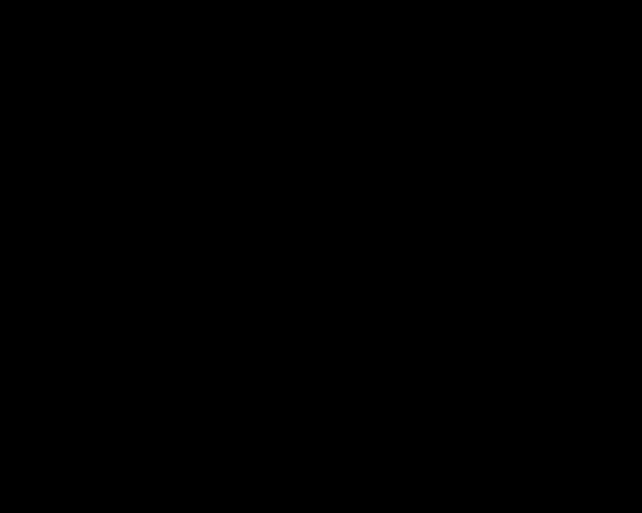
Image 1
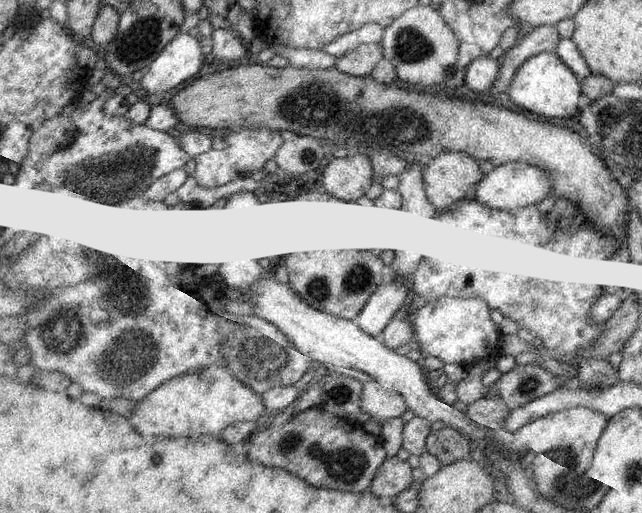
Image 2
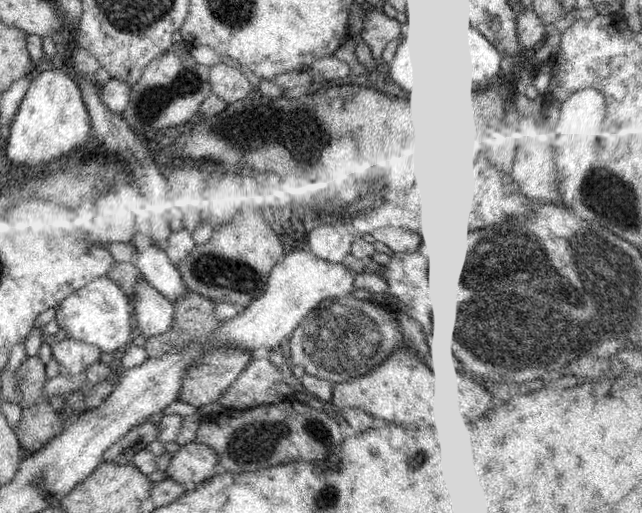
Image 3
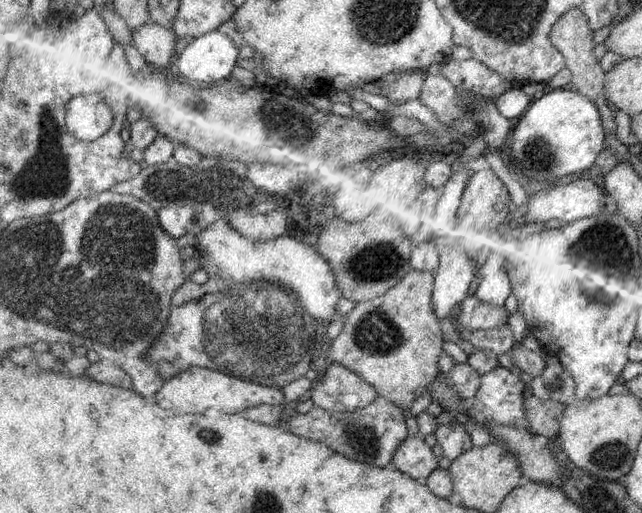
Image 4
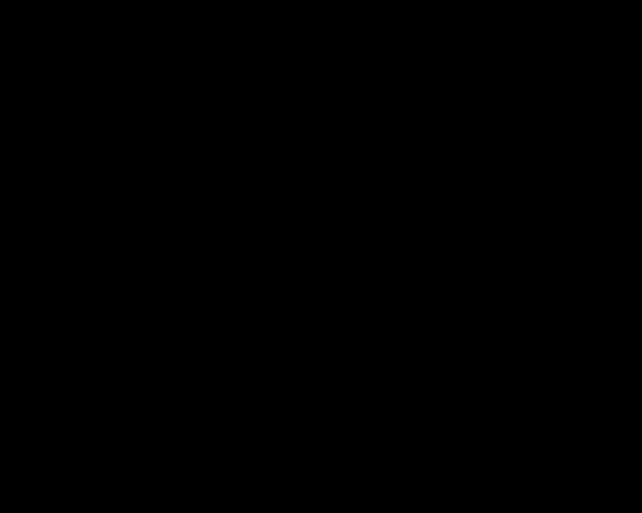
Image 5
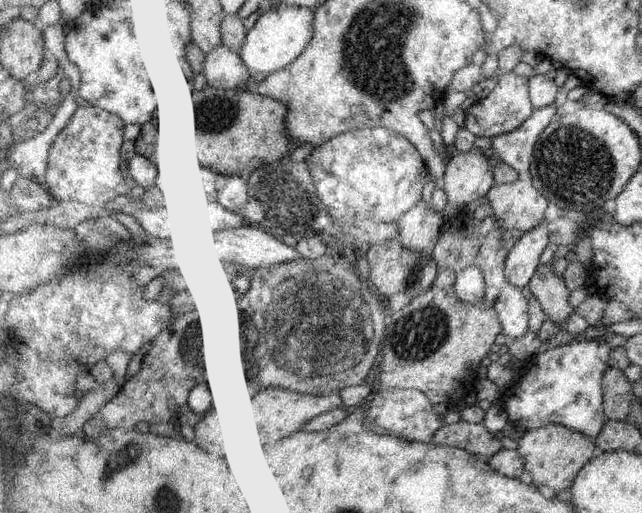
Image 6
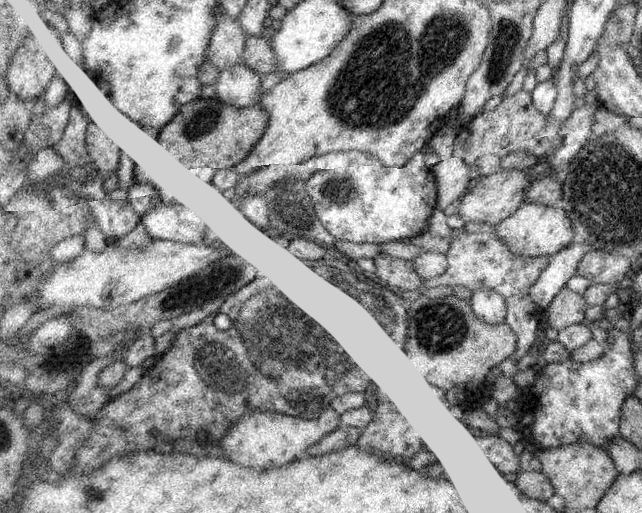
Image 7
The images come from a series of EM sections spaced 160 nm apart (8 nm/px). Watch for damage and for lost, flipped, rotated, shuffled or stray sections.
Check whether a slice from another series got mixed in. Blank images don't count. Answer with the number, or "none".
none

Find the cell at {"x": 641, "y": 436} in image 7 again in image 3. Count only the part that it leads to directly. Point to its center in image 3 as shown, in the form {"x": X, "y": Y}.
{"x": 36, "y": 426}

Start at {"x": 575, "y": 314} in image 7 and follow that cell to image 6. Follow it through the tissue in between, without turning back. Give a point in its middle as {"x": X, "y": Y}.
{"x": 550, "y": 288}

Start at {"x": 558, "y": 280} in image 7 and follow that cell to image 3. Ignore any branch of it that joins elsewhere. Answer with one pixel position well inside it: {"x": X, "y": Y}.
{"x": 150, "y": 309}

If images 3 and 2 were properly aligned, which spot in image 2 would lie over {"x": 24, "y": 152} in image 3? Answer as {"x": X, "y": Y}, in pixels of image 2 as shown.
{"x": 566, "y": 120}

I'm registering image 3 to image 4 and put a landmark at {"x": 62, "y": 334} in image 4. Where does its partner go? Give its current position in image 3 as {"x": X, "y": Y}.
{"x": 575, "y": 357}

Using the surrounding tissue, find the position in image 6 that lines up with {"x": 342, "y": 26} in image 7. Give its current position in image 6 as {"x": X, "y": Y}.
{"x": 325, "y": 20}

